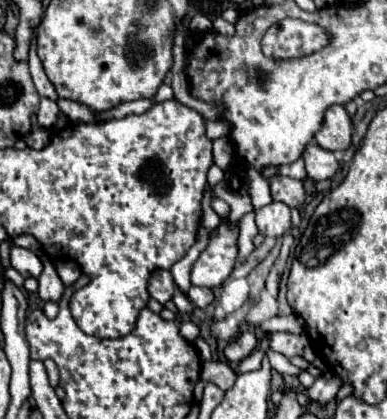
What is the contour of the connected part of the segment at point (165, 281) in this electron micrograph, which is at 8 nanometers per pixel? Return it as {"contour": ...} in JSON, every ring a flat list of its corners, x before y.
{"contour":[[167,270,153,272,153,278,149,282,149,294,159,304,167,304,173,298,173,294,175,294,175,282,171,278,171,272,167,272]]}

